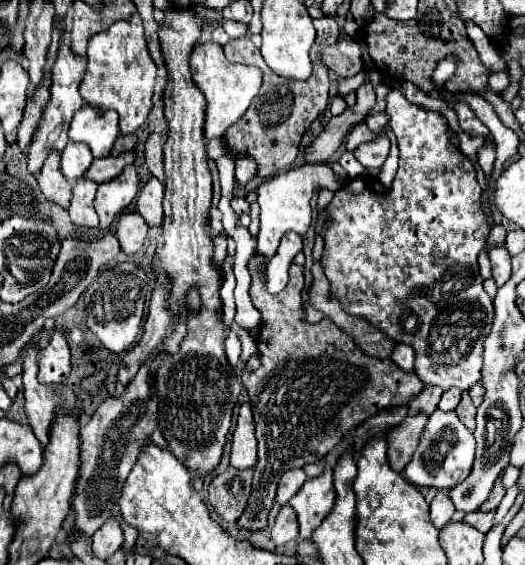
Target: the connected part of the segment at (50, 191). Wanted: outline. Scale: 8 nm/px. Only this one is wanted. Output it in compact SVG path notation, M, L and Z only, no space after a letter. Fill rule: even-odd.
M52 150L48 152L48 158L44 160L44 166L38 174L38 186L46 200L60 204L62 208L68 208L70 204L70 182L64 178L60 170L60 152Z

